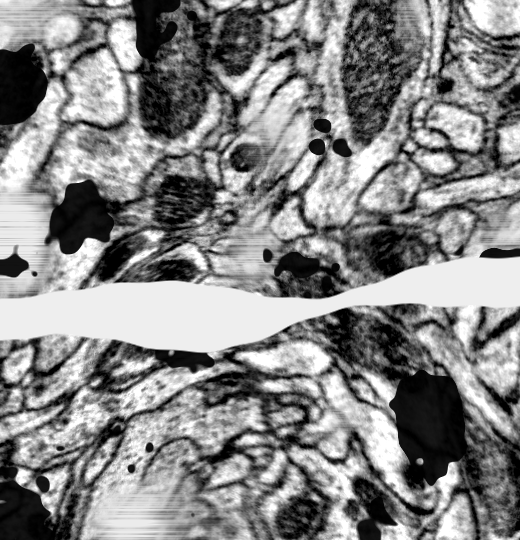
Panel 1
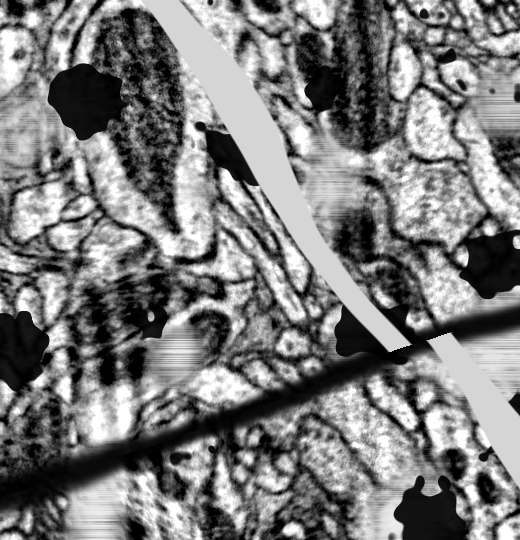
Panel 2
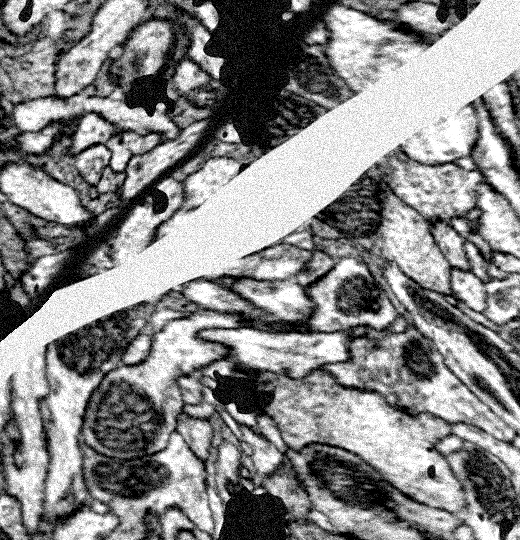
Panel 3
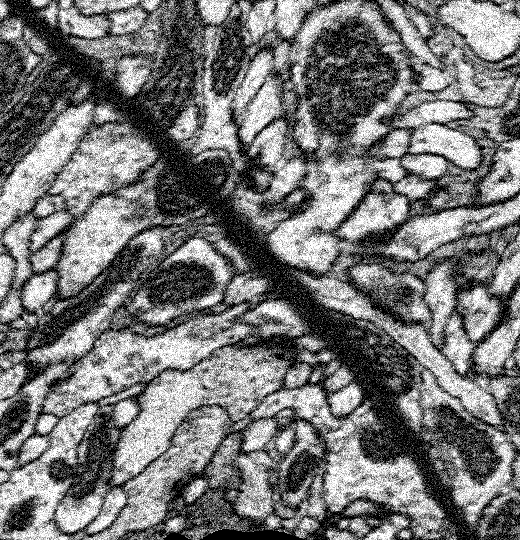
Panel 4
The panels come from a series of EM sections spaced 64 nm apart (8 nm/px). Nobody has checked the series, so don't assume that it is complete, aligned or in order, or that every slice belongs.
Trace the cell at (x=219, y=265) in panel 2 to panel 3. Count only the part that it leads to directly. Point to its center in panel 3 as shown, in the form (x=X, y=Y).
(x=214, y=176)

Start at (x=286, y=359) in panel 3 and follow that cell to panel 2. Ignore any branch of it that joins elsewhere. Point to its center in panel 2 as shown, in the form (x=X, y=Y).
(x=218, y=386)

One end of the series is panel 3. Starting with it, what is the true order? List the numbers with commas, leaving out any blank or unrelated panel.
3, 4, 1, 2

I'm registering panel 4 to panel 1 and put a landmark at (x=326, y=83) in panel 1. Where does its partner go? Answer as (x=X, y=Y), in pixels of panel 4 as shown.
(x=287, y=106)

